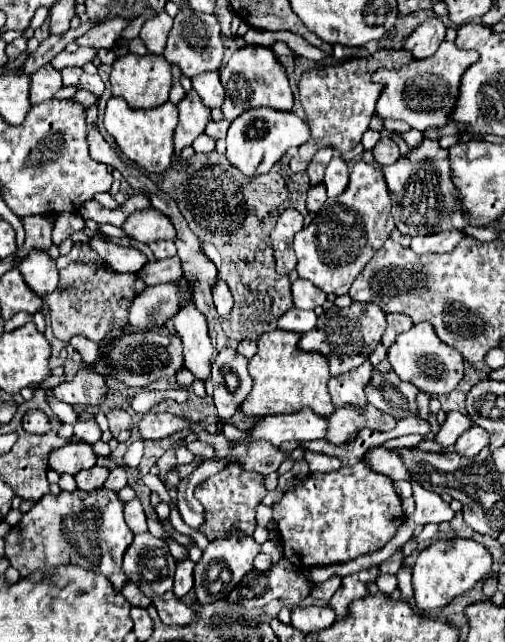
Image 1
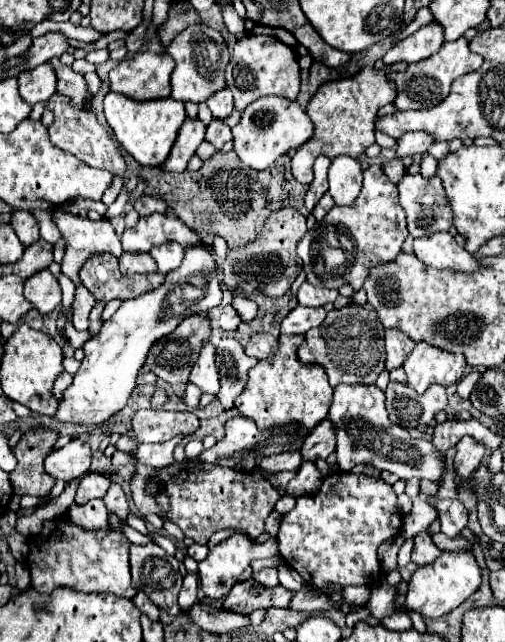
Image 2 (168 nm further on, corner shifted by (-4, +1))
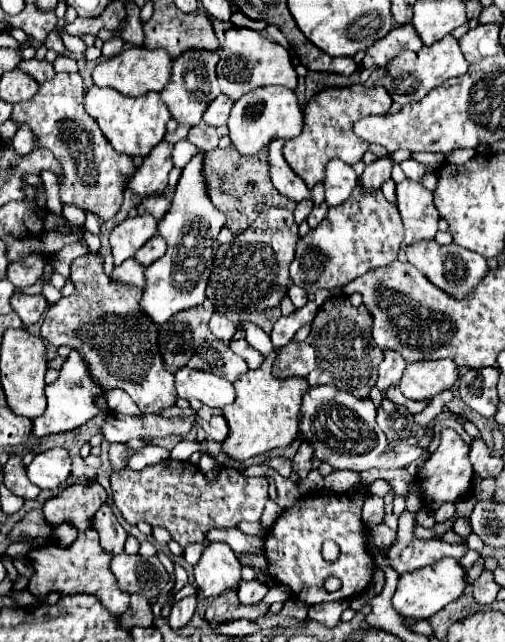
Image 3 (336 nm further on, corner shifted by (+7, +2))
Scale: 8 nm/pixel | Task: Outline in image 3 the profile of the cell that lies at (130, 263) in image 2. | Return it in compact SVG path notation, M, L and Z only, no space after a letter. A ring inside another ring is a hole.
M129 258L127 262L123 262L121 266L115 266L111 278L115 282L121 282L121 284L133 284L137 288L145 288L145 274L143 274L143 266L137 264L133 258Z

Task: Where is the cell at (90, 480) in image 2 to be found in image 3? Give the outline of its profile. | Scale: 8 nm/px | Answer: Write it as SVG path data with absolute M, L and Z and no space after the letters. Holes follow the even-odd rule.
M97 482L87 484L71 484L63 488L57 496L49 498L43 506L45 518L51 526L59 524L71 524L79 532L85 532L91 528L91 520L101 508L101 504L107 502L107 492Z

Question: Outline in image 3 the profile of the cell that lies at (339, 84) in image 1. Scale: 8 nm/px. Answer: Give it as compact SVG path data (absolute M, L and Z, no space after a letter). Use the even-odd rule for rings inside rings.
M361 83L347 88L327 88L315 94L305 108L305 126L301 136L285 142L283 156L287 164L309 188L313 188L317 182L325 180L325 166L329 160L339 158L345 164L359 162L367 152L369 144L353 134L353 124L365 116L387 114L392 103L385 88Z

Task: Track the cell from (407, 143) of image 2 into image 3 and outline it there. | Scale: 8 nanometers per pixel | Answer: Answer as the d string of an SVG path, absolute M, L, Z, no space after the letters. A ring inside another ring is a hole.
M389 156L375 160L361 174L361 186L365 186L367 190L379 190L381 184L391 178L391 168L393 168L393 162Z

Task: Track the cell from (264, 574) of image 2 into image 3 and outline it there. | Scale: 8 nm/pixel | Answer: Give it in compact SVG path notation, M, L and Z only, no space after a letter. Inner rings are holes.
M241 582L237 594L241 604L257 604L267 594L267 586L261 582Z

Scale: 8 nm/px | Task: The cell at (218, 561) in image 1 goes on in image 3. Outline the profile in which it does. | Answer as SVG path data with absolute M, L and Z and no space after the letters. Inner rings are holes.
M223 542L209 544L195 566L195 582L205 598L233 590L241 582L241 564Z

